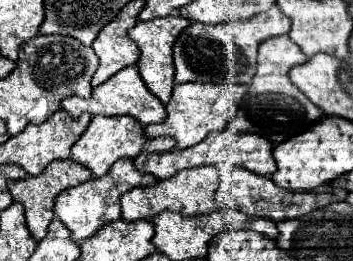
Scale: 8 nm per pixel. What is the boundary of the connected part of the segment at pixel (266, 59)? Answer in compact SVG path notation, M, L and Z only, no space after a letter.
M288 35L270 37L258 47L258 63L266 65L262 69L274 69L274 73L278 69L276 63L286 63L286 69L292 69L296 63L306 63L306 59L308 57L300 51L300 47L296 47L296 43L292 43Z

